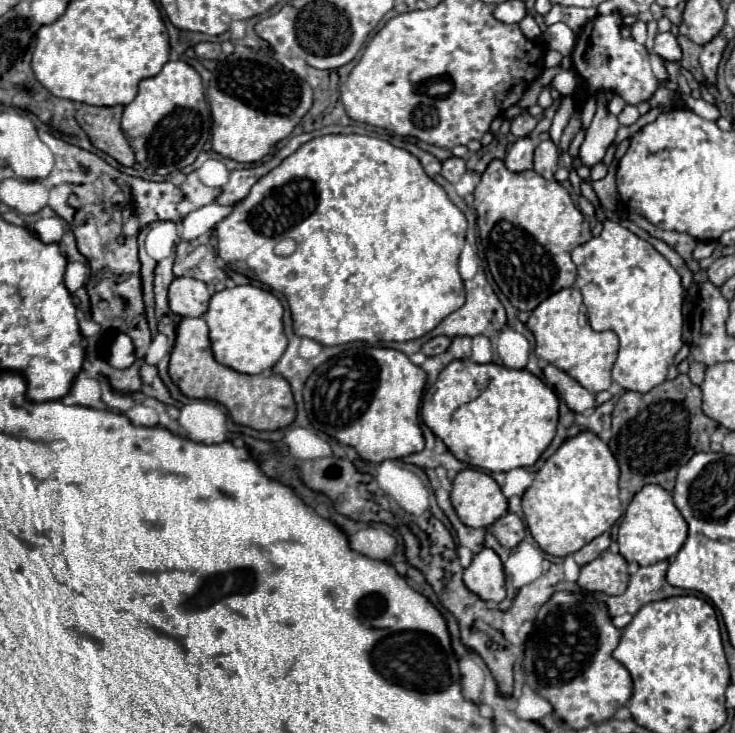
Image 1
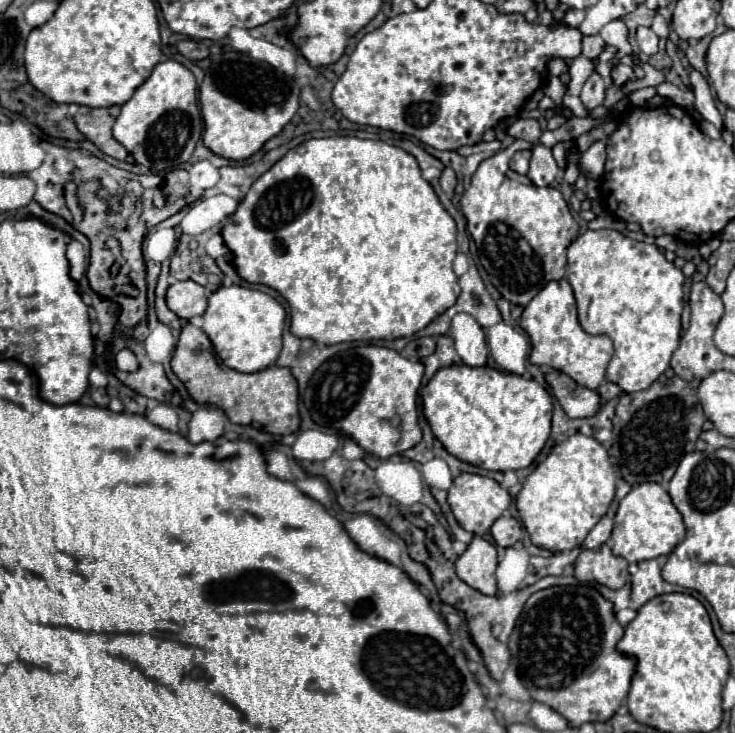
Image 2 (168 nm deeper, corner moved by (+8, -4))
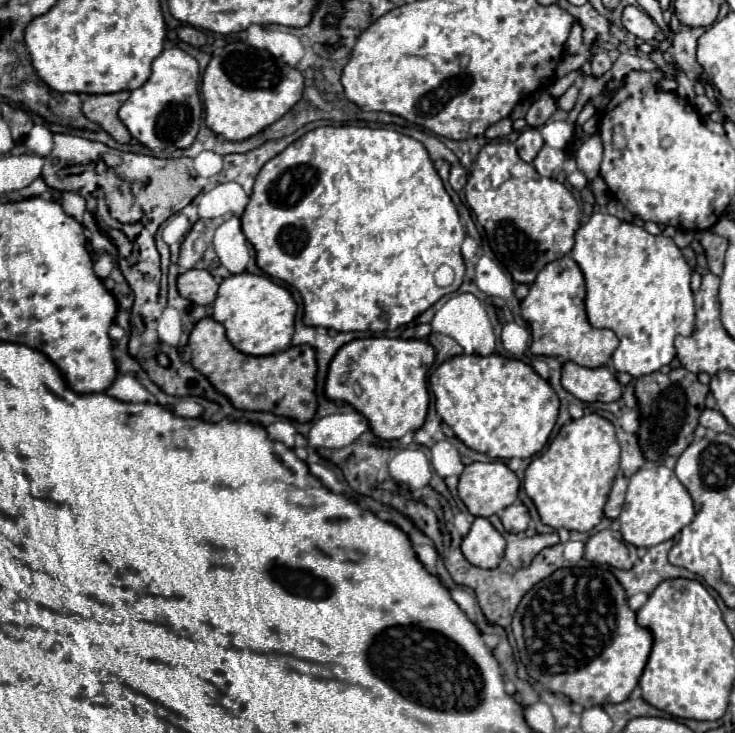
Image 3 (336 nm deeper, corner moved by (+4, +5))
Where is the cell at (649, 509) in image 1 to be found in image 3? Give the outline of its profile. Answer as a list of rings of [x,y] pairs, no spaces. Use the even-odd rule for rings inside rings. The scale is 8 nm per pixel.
[[[656,464],[652,468],[640,468],[628,484],[626,502],[622,506],[620,532],[628,544],[634,546],[656,546],[664,540],[674,538],[686,524],[694,520],[694,502],[682,482],[676,478],[674,470],[666,468],[664,464]]]

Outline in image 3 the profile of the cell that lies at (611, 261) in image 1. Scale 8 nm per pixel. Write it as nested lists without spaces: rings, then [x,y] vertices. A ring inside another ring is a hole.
[[[594,212],[590,220],[578,228],[572,258],[580,264],[586,278],[586,312],[594,328],[610,328],[620,344],[612,356],[616,372],[628,372],[634,378],[652,374],[664,364],[670,364],[676,356],[674,338],[678,334],[692,336],[694,332],[694,294],[690,290],[690,266],[686,264],[680,248],[672,238],[652,236],[644,228],[622,222],[610,214]]]

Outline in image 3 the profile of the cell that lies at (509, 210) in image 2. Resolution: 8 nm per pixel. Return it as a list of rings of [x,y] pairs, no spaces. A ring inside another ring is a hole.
[[[510,142],[482,146],[464,194],[486,232],[494,256],[520,284],[534,282],[544,264],[558,260],[574,246],[574,234],[582,218],[578,202],[564,184],[542,178],[532,164],[518,156],[516,146]]]

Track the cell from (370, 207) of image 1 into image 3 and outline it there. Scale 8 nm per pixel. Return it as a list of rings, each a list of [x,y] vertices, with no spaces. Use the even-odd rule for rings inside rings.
[[[343,124],[322,126],[306,132],[302,138],[292,142],[284,152],[280,152],[272,160],[268,160],[264,164],[264,168],[258,172],[254,192],[242,214],[242,228],[244,228],[244,236],[252,242],[254,250],[256,250],[256,264],[268,276],[280,278],[300,292],[304,306],[306,306],[304,324],[334,328],[338,332],[366,332],[366,330],[368,332],[384,332],[384,330],[396,330],[400,326],[406,326],[416,316],[420,316],[424,310],[428,310],[434,302],[438,302],[444,294],[456,292],[458,286],[462,284],[464,270],[466,270],[464,258],[460,254],[460,246],[466,236],[466,230],[460,222],[456,206],[454,206],[450,194],[446,192],[424,144],[388,127],[372,128]],[[440,264],[448,264],[456,272],[456,278],[448,288],[440,288],[434,282],[434,272]]]

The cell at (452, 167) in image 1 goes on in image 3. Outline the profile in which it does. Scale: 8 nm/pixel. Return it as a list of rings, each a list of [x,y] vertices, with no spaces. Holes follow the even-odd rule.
[[[452,166],[450,170],[450,186],[460,192],[466,186],[466,170],[462,166]]]

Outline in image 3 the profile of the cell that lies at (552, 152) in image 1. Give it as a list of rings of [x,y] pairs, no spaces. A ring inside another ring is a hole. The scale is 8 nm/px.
[[[544,146],[538,156],[534,158],[534,168],[538,170],[540,176],[546,176],[546,178],[556,178],[562,170],[562,162],[564,162],[566,154],[564,150],[556,150],[556,148],[550,148],[550,146]]]

